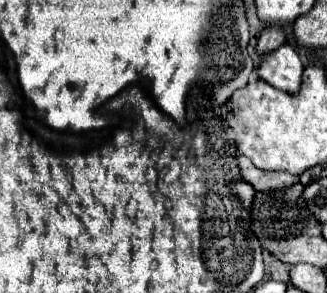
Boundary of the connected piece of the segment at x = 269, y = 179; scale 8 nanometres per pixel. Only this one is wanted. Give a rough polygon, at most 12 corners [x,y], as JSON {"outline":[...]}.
{"outline":[[242,154],[242,178],[260,192],[282,190],[300,182],[286,172],[262,172]]}

